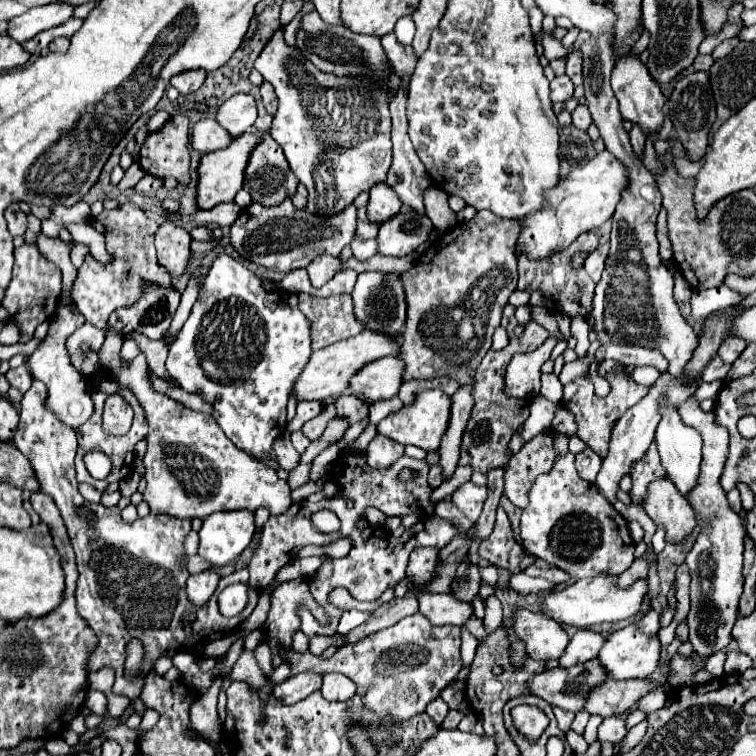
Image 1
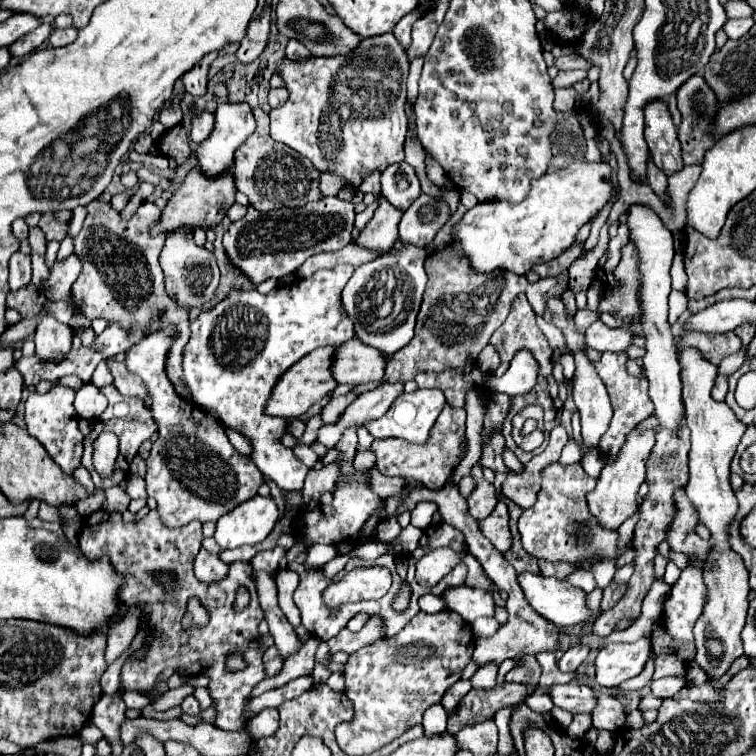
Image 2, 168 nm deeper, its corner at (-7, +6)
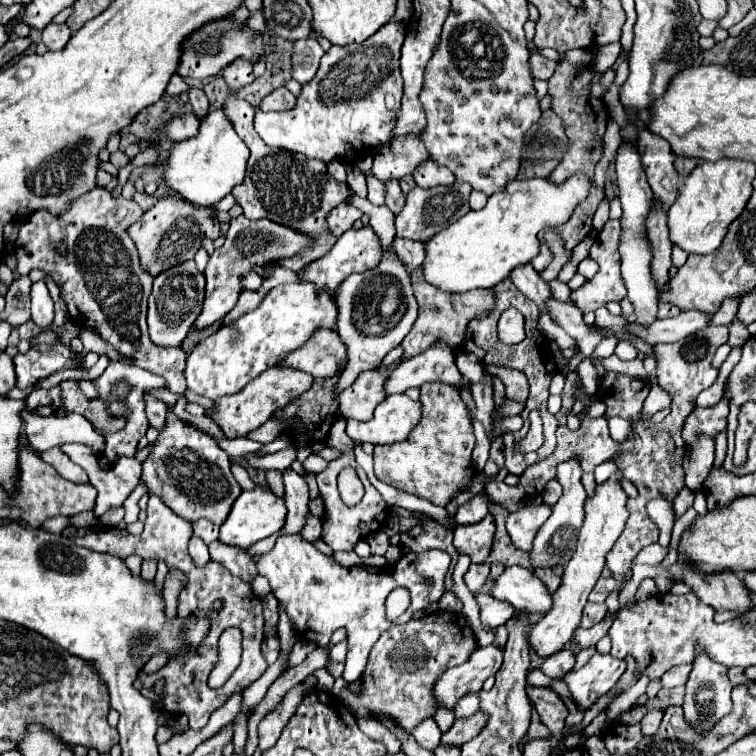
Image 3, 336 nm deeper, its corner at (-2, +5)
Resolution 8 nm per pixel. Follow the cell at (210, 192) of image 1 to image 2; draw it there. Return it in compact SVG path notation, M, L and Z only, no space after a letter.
M194 168L188 172L188 176L180 184L180 188L172 194L166 208L162 210L158 224L150 228L150 234L152 236L170 234L170 232L180 230L182 226L188 228L190 232L194 232L196 228L214 228L216 224L220 224L224 220L226 210L234 204L234 194L236 194L236 190L234 190L234 184L230 182L230 172L222 174L222 178L208 180L208 178L202 178L202 172L198 168Z

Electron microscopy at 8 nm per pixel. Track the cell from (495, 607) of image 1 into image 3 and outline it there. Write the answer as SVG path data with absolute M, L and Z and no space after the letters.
M467 693L457 701L455 715L467 717L467 715L473 715L473 711L477 711L477 709L479 709L479 693Z

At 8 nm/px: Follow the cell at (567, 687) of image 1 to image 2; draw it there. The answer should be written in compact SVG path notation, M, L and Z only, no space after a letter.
M508 682L502 688L492 688L488 692L470 690L462 698L462 702L454 710L454 714L448 716L448 730L446 732L456 734L464 726L490 720L490 718L494 718L494 714L500 708L524 702L524 696L526 696L524 684L508 684Z

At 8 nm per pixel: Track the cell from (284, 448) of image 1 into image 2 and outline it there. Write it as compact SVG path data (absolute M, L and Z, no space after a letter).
M296 444L296 446L294 446L294 454L296 454L296 458L302 460L308 468L314 468L314 464L316 464L316 460L318 460L316 452L314 452L310 446L300 446L300 444Z

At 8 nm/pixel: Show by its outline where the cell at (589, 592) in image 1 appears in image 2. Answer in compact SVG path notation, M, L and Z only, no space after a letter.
M522 572L518 574L518 586L522 588L524 598L532 610L554 622L558 628L576 626L590 618L590 610L586 608L586 594L566 580Z

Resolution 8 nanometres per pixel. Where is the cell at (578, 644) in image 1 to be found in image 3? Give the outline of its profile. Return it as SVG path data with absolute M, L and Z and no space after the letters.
M561 649L557 651L557 655L551 655L543 661L541 665L541 671L547 675L547 677L563 677L567 675L575 665L575 655L571 653L571 649Z

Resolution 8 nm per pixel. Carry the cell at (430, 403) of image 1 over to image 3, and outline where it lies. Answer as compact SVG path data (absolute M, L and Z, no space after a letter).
M405 393L391 395L377 405L369 421L347 421L347 435L353 441L387 445L399 443L421 421L421 401L409 399Z

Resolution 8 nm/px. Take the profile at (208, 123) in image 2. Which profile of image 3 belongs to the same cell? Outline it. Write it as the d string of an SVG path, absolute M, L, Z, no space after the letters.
M193 113L177 115L177 117L173 117L173 121L171 121L169 127L167 127L167 135L169 135L169 139L173 139L173 141L197 137L199 123L201 123L201 119L197 119L197 115L193 115Z

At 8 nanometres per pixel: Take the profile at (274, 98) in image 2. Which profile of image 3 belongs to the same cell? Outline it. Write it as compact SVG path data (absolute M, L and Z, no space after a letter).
M279 87L277 91L271 91L263 101L261 101L261 109L263 111L283 111L295 105L295 95L289 93L285 87Z

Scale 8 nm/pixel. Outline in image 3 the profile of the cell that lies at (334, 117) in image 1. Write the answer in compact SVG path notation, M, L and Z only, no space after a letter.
M389 21L385 23L385 27L381 27L381 31L377 31L377 35L373 35L373 39L367 39L365 43L353 43L353 45L333 45L329 51L325 51L323 59L321 59L321 65L315 73L315 77L301 85L301 93L297 97L297 105L293 109L287 109L287 111L261 111L257 109L257 115L255 115L255 131L261 135L261 139L269 145L269 147L277 147L277 149L287 149L287 151L301 151L305 157L309 159L317 159L317 161L323 161L323 163L331 163L333 159L349 159L353 155L353 151L361 151L365 145L367 149L371 149L373 145L373 139L369 137L379 137L379 143L389 143L393 139L393 127L395 127L395 119L397 119L397 111L401 107L401 95L403 95L403 79L401 79L401 67L399 67L399 57L401 57L401 45L403 45L403 39L405 39L405 27L401 23L395 23L395 21Z

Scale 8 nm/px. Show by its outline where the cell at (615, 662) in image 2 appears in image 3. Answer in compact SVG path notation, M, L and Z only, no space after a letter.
M595 653L589 659L589 663L585 663L575 673L569 673L565 677L565 683L573 693L573 699L583 709L589 709L601 695L605 695L615 685L623 671L625 671L623 659L617 659L609 653L607 655Z

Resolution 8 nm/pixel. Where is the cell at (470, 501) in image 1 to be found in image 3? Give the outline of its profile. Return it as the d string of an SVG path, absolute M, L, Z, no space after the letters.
M479 493L471 501L467 501L465 505L461 505L457 509L455 521L459 525L471 525L471 523L481 521L487 513L489 513L489 497L485 493Z

